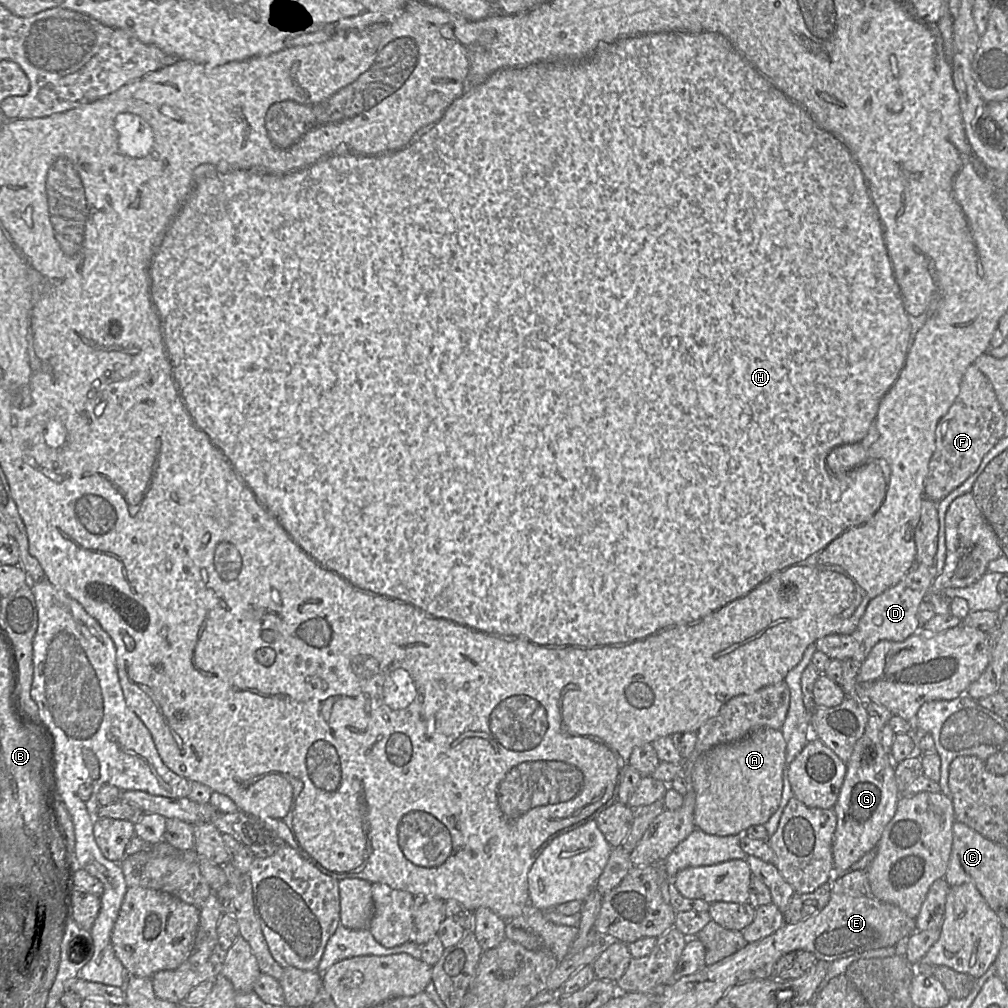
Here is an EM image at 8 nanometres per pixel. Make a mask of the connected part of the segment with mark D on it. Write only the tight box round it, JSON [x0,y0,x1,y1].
[815,564,937,662]

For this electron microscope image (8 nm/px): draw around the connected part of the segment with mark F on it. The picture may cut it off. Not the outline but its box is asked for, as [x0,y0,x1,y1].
[924,365,1005,502]

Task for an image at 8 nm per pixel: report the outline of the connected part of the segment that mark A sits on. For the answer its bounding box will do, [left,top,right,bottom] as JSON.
[691,729,786,835]

